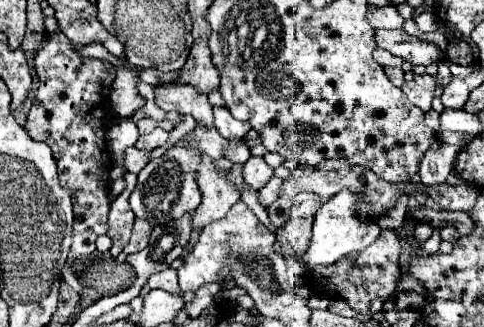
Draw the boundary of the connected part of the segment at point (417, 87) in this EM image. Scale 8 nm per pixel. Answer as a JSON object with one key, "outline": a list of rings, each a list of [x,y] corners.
{"outline":[[[414,79],[410,83],[402,85],[404,95],[408,97],[408,101],[412,101],[412,105],[420,107],[422,111],[428,111],[432,107],[432,95],[434,91],[428,91],[428,79]]]}

